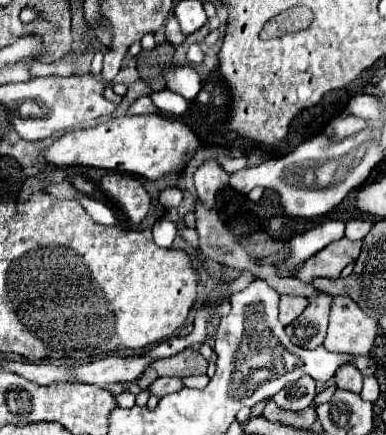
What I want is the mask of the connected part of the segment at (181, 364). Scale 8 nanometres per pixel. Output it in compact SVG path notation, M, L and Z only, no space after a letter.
M187 348L175 356L169 358L161 358L155 360L151 366L147 366L147 370L139 376L137 384L139 388L149 388L157 378L161 376L177 376L177 378L185 378L185 376L197 376L197 374L205 374L207 372L207 360L193 348Z

